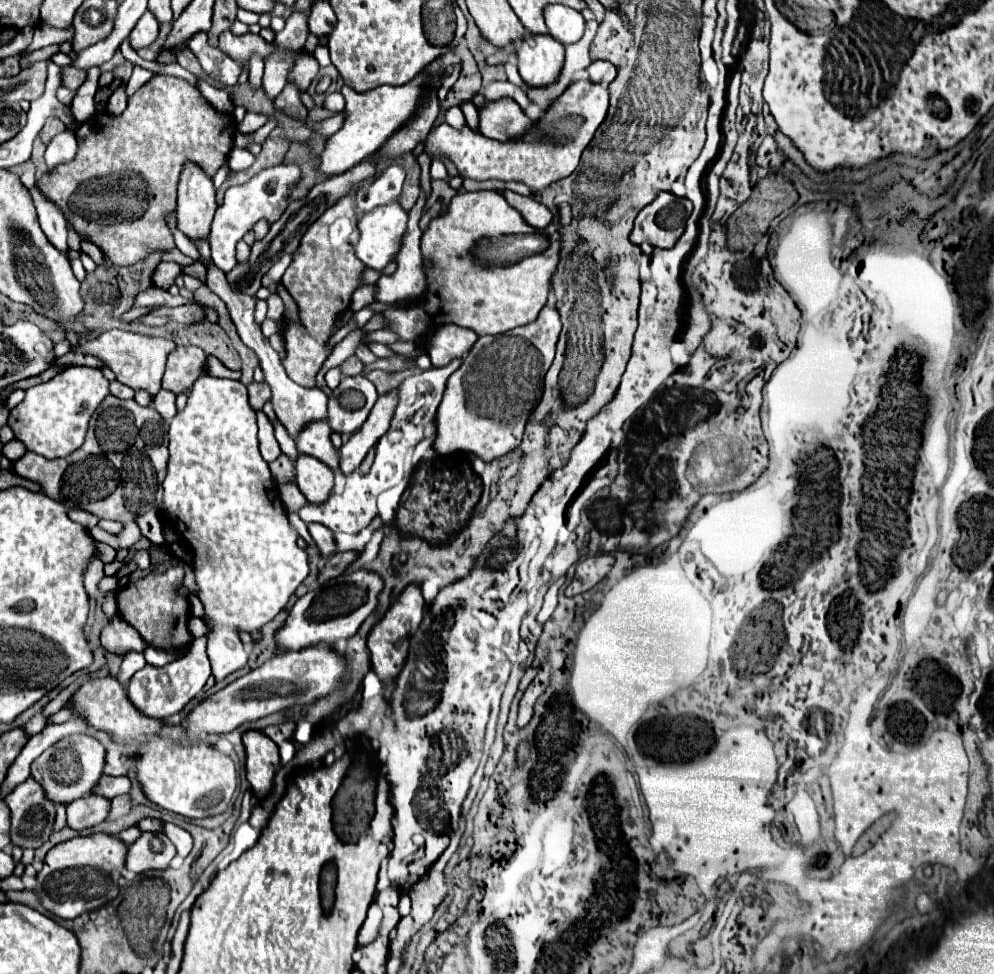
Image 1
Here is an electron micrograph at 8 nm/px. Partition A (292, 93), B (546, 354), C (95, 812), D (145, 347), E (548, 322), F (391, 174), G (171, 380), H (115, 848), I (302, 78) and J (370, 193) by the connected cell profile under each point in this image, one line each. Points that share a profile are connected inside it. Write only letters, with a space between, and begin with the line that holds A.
A
B E
C
D
F J
G
H
I

